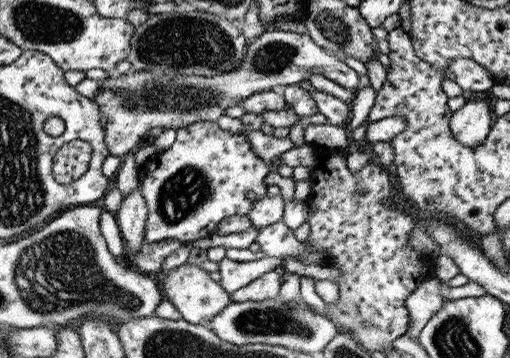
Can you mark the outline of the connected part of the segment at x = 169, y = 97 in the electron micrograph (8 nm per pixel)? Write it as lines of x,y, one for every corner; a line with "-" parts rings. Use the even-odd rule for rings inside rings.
268,29
248,41
242,62
233,71
210,78
157,69
114,74
98,81
101,93
92,100
98,104
108,153
120,157
142,141
143,135
153,127
177,130
197,121
215,122
226,108
242,103
250,94
298,84
307,81
313,74
322,75
344,89
356,91
358,87
357,73
336,56
318,47
305,33

